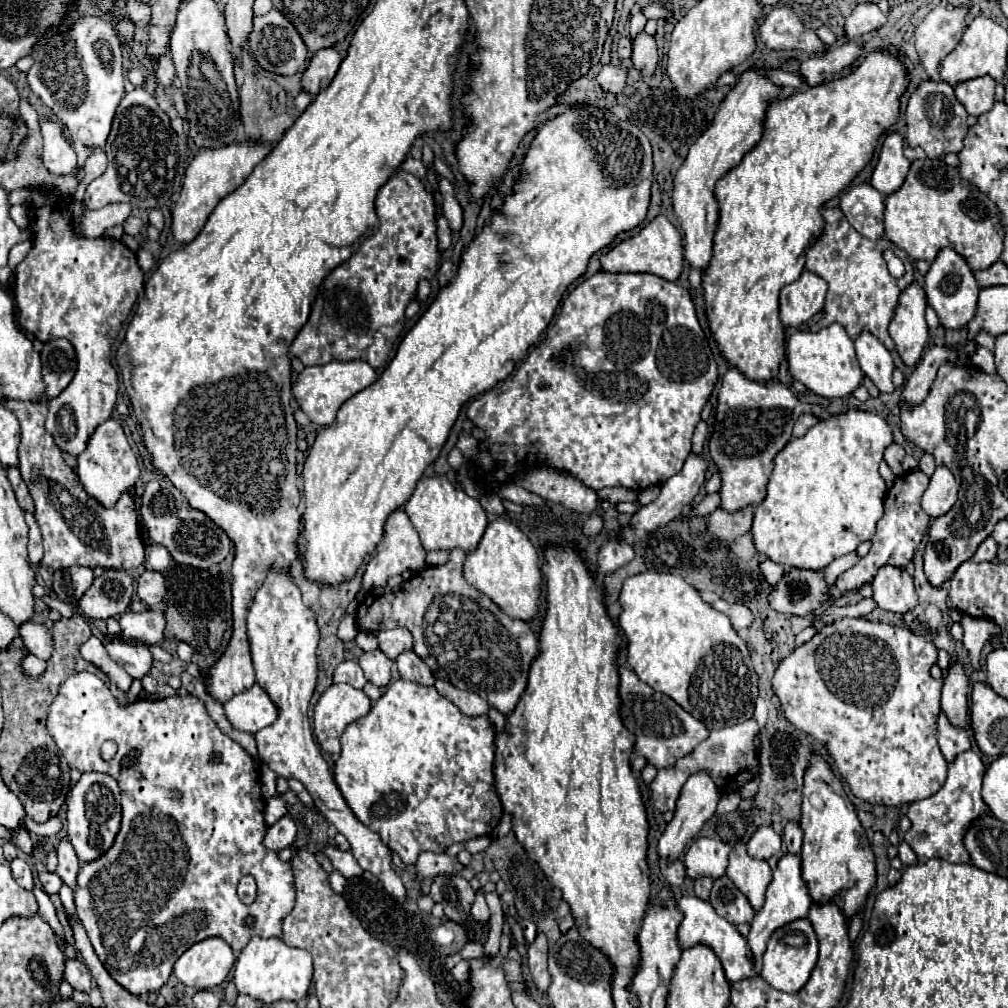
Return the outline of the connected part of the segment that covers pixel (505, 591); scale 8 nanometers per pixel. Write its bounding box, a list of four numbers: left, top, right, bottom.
[463,517,541,621]

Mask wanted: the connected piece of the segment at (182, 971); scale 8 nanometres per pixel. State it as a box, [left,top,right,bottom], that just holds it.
[175,939,235,989]

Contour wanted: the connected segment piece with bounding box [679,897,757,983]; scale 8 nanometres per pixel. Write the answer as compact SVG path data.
M681 897L679 899L679 909L683 911L685 919L679 925L679 943L681 947L691 947L695 943L703 943L715 951L715 955L723 963L723 971L729 983L737 983L741 979L749 979L757 975L757 967L753 961L753 953L747 945L747 939L737 931L735 925L725 921L721 915L715 913L709 901L703 901L699 897Z

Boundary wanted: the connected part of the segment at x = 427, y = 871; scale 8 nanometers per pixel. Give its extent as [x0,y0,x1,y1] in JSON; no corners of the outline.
[415,851,463,879]

